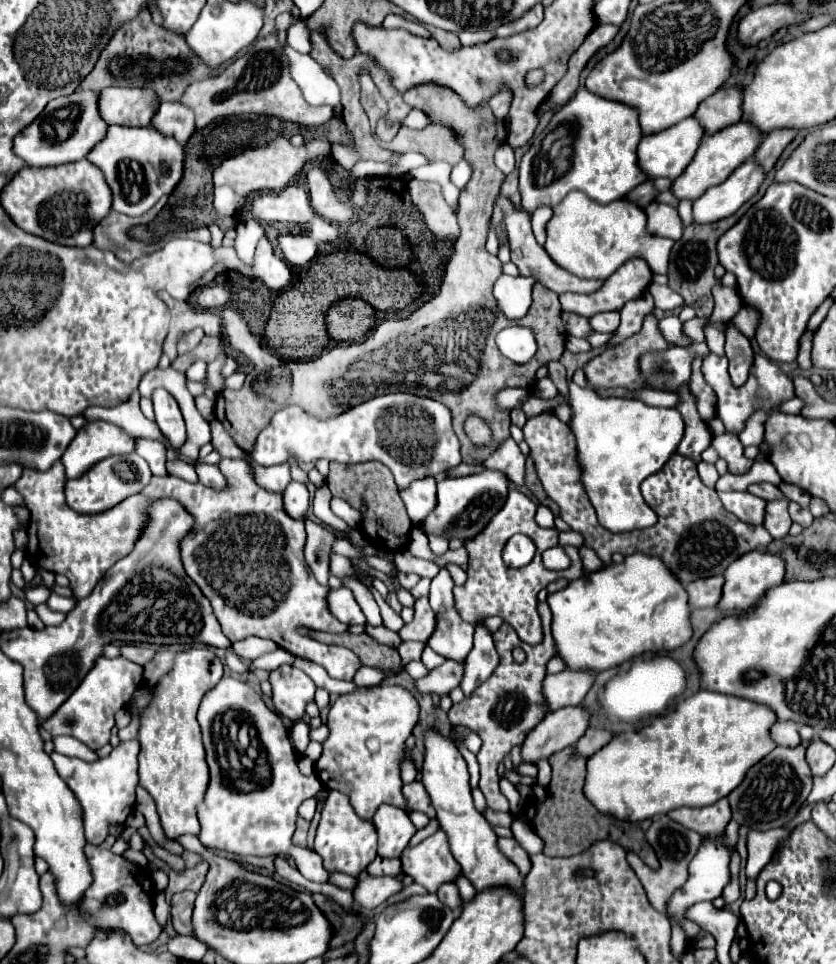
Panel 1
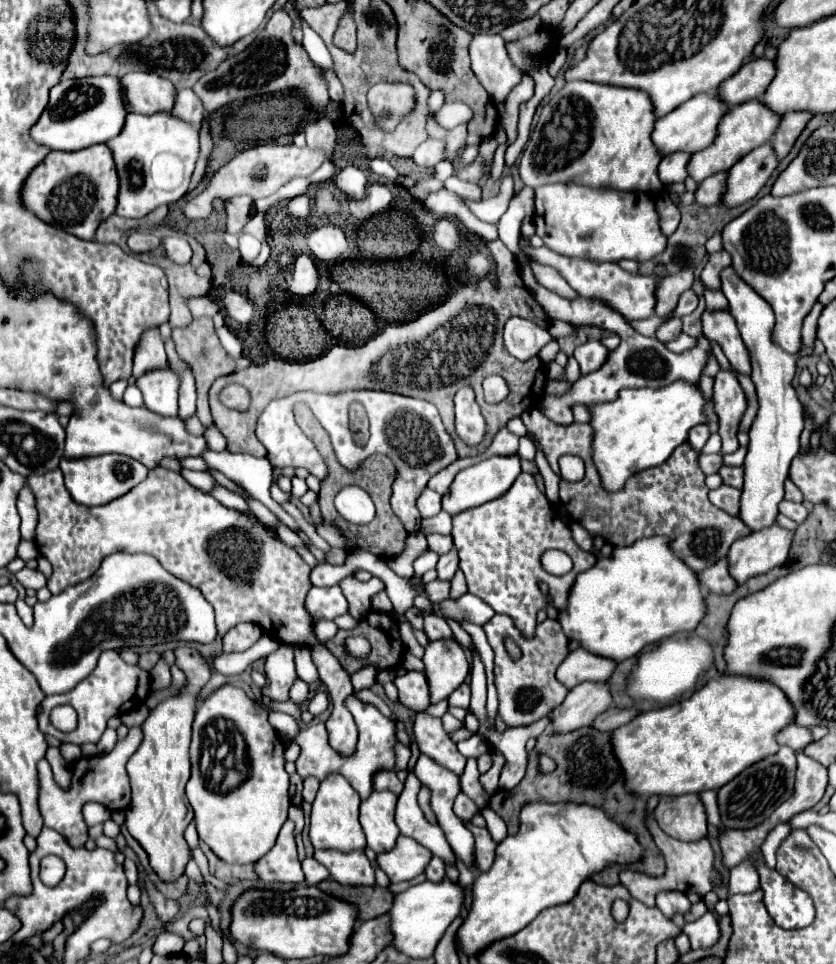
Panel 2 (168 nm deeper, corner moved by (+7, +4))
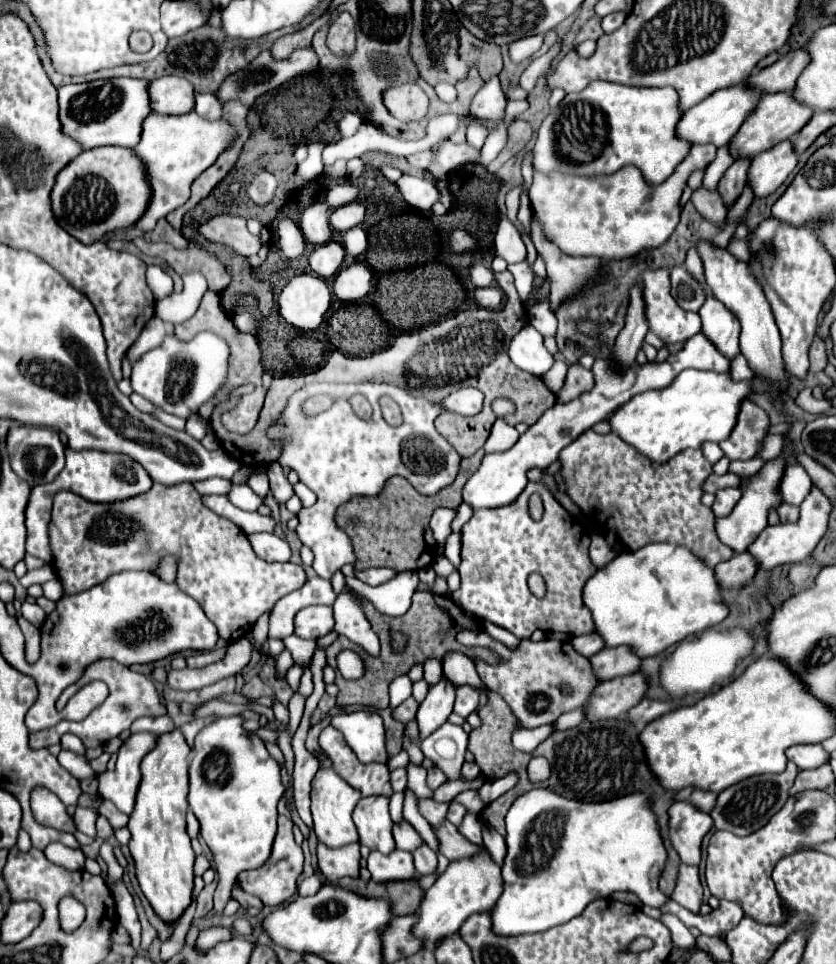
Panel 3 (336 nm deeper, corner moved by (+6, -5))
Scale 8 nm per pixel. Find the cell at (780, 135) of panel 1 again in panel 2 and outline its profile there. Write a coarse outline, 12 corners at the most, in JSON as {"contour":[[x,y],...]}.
{"contour":[[786,112],[770,142],[778,158],[790,152],[810,112]]}

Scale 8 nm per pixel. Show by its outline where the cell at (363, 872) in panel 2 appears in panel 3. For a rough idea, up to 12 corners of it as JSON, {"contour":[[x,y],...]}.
{"contour":[[319,841],[319,869],[329,883],[359,877],[359,843],[331,849]]}

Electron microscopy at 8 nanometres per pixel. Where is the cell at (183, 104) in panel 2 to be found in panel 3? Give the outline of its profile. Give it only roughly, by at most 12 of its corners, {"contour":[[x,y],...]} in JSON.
{"contour":[[215,93],[197,95],[195,111],[223,117],[223,103]]}

